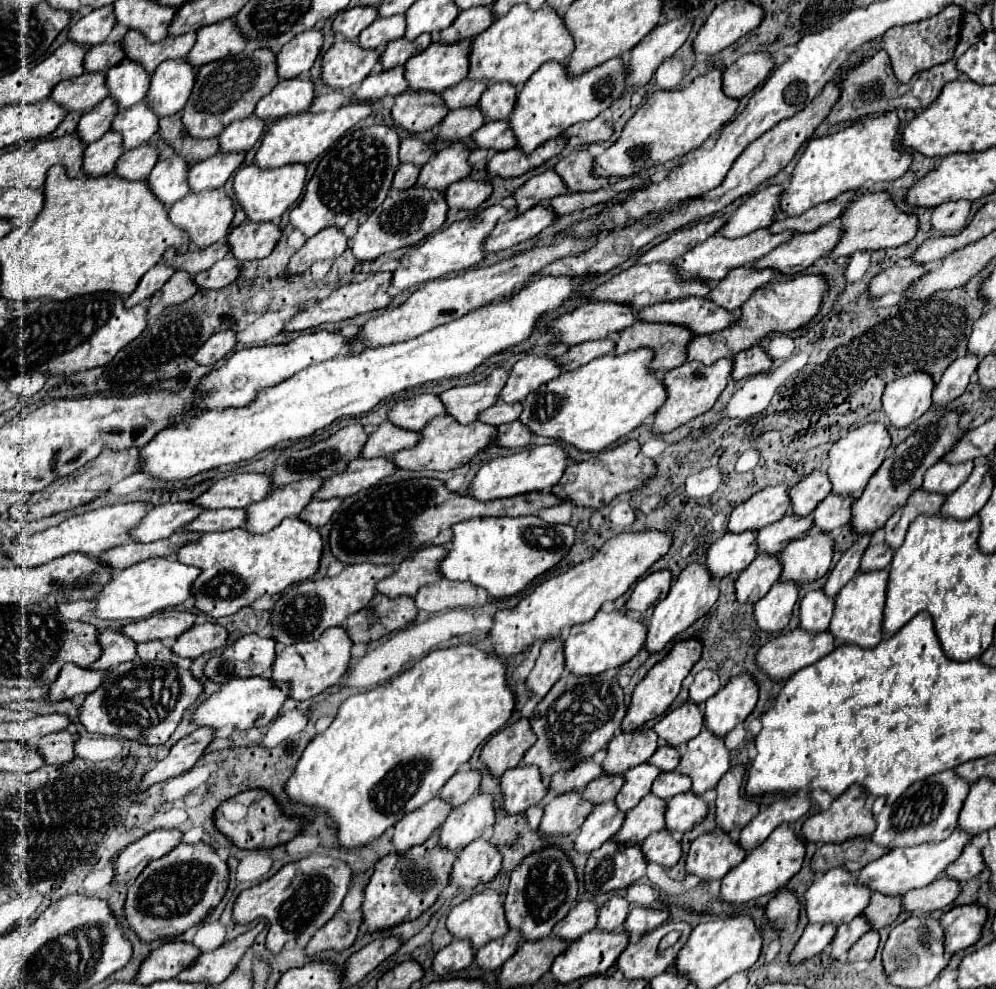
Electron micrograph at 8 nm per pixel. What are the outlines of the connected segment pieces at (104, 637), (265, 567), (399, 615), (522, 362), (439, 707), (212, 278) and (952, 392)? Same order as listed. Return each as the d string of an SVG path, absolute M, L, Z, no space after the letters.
M118 630L102 632L98 636L98 642L102 646L102 654L96 662L90 664L90 670L110 670L120 662L136 658L136 644L128 642L128 638L124 638L124 634Z
M286 518L268 534L248 534L242 528L226 532L202 534L196 542L188 542L176 552L176 558L188 566L200 568L192 584L192 604L196 610L212 618L236 614L260 596L276 596L296 582L312 578L318 570L322 554L322 538L298 518Z
M376 594L366 608L358 610L346 620L346 632L354 644L370 644L388 636L390 632L406 628L416 614L418 610L410 596L398 596L392 600Z
M524 356L510 368L510 378L500 392L500 400L512 404L522 402L528 392L536 390L540 384L558 378L560 368L554 358L548 356Z
M462 644L428 652L412 668L374 690L350 696L338 710L330 728L318 734L304 750L286 792L294 802L324 808L338 826L338 844L360 848L380 838L404 814L420 808L440 794L440 788L468 762L474 750L512 716L516 694L506 682L508 666L496 654Z
M226 256L224 260L216 262L210 270L208 270L208 280L206 280L206 270L194 276L194 282L200 288L224 288L228 284L232 284L236 278L240 276L240 264L234 256Z
M964 354L960 358L956 358L944 372L942 380L938 382L938 386L934 388L934 404L942 406L942 404L948 404L950 400L958 398L964 388L968 386L968 380L972 376L972 372L976 372L980 364L980 358L976 354Z

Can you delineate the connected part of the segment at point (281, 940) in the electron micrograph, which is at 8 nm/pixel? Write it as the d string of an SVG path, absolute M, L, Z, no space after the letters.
M310 854L302 860L286 864L272 878L244 890L234 904L234 918L240 924L248 924L260 916L270 916L270 932L266 946L276 954L288 942L292 944L304 928L314 924L324 926L340 908L352 880L352 870L342 860Z

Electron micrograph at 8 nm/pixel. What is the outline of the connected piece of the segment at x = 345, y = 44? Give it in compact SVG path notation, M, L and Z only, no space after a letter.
M338 38L324 54L322 80L330 88L350 88L362 82L378 62L380 50L366 50L354 40Z

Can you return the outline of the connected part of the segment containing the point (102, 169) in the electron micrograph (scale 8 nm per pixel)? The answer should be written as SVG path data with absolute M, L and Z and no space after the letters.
M106 132L100 140L86 146L84 174L102 176L112 174L118 158L124 154L120 132Z

